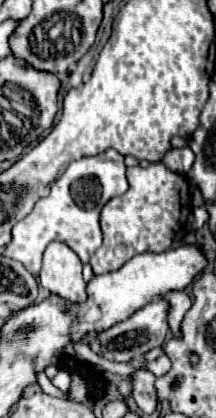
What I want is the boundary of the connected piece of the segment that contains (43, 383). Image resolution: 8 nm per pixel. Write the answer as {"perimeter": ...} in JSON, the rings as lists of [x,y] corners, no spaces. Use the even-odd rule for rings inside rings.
{"perimeter":[[[39,372],[39,374],[37,374],[37,384],[41,386],[41,390],[43,390],[45,394],[51,394],[51,396],[55,396],[55,398],[59,398],[59,396],[65,398],[65,394],[51,384],[51,380],[45,376],[45,372]]]}

